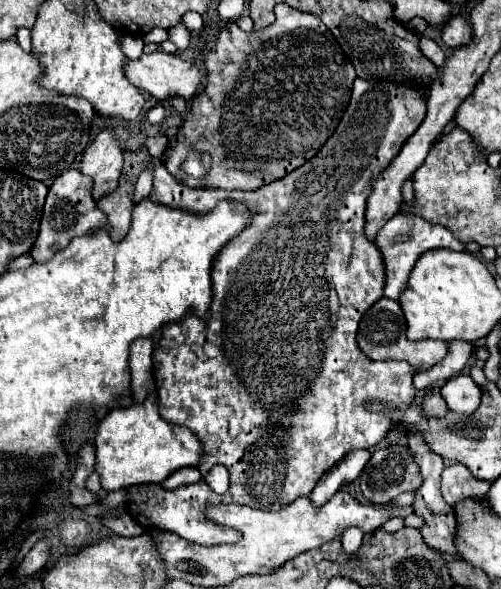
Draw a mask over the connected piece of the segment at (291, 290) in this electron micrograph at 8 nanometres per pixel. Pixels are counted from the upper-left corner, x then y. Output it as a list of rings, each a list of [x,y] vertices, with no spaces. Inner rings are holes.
[[[361,78],[355,80],[353,84],[353,92],[351,92],[351,100],[349,106],[335,130],[335,134],[325,142],[325,146],[319,150],[319,154],[315,158],[311,158],[311,162],[307,162],[307,166],[301,166],[299,170],[293,170],[291,174],[287,174],[287,178],[281,178],[277,182],[271,182],[255,192],[227,192],[227,190],[213,190],[213,188],[189,188],[185,186],[181,180],[177,180],[175,176],[171,176],[167,172],[167,168],[163,164],[159,164],[155,168],[155,180],[153,180],[153,190],[151,190],[151,198],[155,202],[173,206],[173,208],[185,208],[191,212],[209,212],[219,200],[225,198],[233,198],[233,200],[243,200],[247,202],[253,210],[253,222],[237,236],[233,238],[215,258],[213,264],[213,304],[209,310],[209,316],[205,320],[197,318],[195,314],[187,314],[187,318],[183,318],[183,322],[173,322],[163,326],[161,338],[157,342],[157,348],[153,352],[153,376],[155,376],[155,386],[157,386],[157,396],[159,396],[159,412],[163,414],[165,420],[179,424],[179,426],[187,426],[189,430],[193,430],[205,444],[205,456],[199,462],[199,472],[201,472],[201,480],[189,486],[179,486],[175,490],[163,490],[161,486],[135,486],[129,488],[131,500],[127,504],[129,514],[133,516],[133,520],[137,524],[141,524],[145,530],[149,530],[151,526],[157,530],[165,530],[165,532],[173,532],[189,542],[195,544],[233,544],[237,542],[237,538],[241,536],[237,530],[231,530],[229,526],[219,526],[217,522],[211,522],[205,516],[207,506],[211,504],[247,504],[259,510],[279,510],[287,504],[291,504],[295,498],[299,496],[309,496],[311,490],[315,488],[317,480],[329,470],[333,468],[347,452],[357,450],[357,448],[371,448],[375,444],[379,444],[389,430],[395,428],[393,422],[393,412],[399,410],[401,406],[409,406],[415,398],[415,386],[413,386],[413,376],[415,370],[409,362],[399,362],[399,360],[387,360],[387,362],[375,362],[371,358],[367,358],[357,344],[357,328],[359,322],[363,318],[363,314],[377,302],[383,298],[383,288],[385,288],[385,262],[383,262],[383,254],[379,252],[379,248],[375,246],[375,240],[367,238],[365,234],[365,202],[373,190],[373,180],[377,178],[379,170],[383,170],[403,148],[405,140],[419,128],[419,124],[425,118],[425,94],[419,90],[415,90],[415,86],[403,86],[403,84],[369,84]],[[375,124],[387,124],[385,132],[379,138],[379,144],[375,148]],[[371,402],[379,402],[383,408],[379,412],[373,412],[367,408],[367,404]],[[215,464],[223,464],[229,474],[231,474],[231,484],[229,490],[225,494],[215,494],[209,484],[205,482],[205,476],[209,474],[209,470]]]

